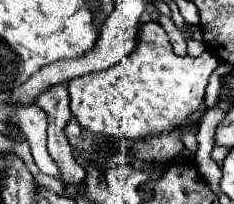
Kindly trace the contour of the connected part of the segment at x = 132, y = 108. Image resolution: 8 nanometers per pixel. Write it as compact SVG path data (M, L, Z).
M151 20L141 24L131 56L103 72L69 80L71 112L83 128L107 136L137 140L149 132L171 132L203 106L205 88L215 68L217 58L211 52L203 52L199 58L177 56L165 30Z

